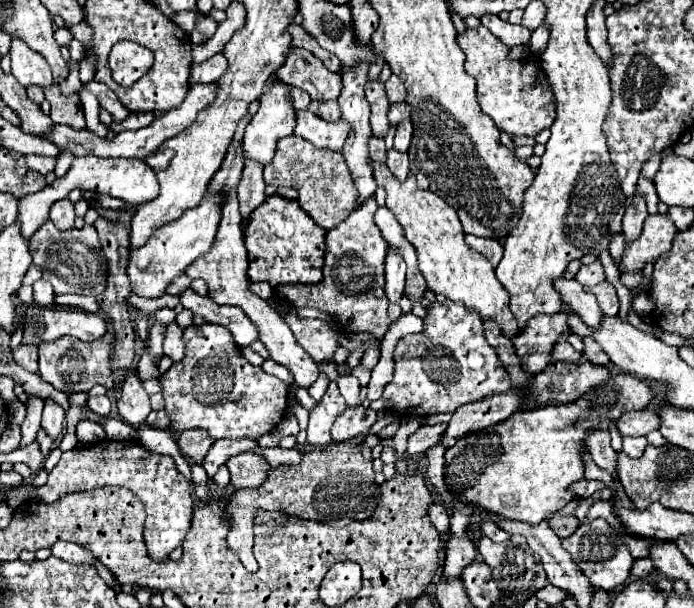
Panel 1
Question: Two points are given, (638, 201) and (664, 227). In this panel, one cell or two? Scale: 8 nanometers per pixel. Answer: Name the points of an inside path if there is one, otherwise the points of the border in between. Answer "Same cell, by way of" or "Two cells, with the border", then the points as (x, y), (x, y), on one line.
Two cells, with the border (627, 243), (631, 241), (636, 241), (636, 238), (640, 237), (640, 234), (643, 232), (645, 219), (650, 214)

